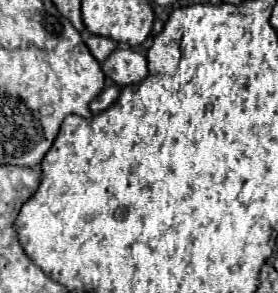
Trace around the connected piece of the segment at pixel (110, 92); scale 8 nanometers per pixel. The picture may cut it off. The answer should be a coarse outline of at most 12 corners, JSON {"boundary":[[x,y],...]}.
{"boundary":[[109,86],[89,104],[93,114],[107,110],[119,96],[119,86]]}

